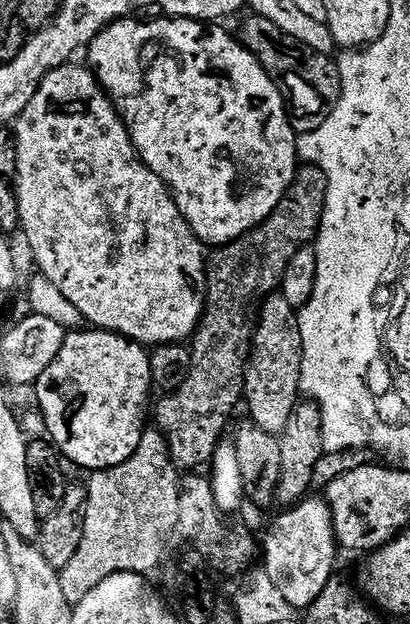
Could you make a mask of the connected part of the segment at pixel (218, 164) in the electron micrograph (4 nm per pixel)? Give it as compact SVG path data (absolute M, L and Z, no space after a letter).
M174 17L171 19L159 19L160 21L136 21L140 19L121 19L107 25L102 32L92 40L92 44L86 50L88 56L87 64L101 88L112 98L112 103L124 120L124 126L128 128L128 134L132 137L132 146L136 148L137 154L144 161L154 175L166 183L171 191L176 205L180 208L181 215L186 223L194 231L194 235L208 247L219 247L229 245L234 239L243 237L252 229L257 229L278 207L278 203L286 195L286 191L296 178L298 168L298 154L296 143L298 135L292 130L292 122L288 120L288 107L285 105L278 87L266 75L266 71L258 63L249 49L240 44L235 36L232 37L220 23L209 23L206 21L192 21L188 17Z

